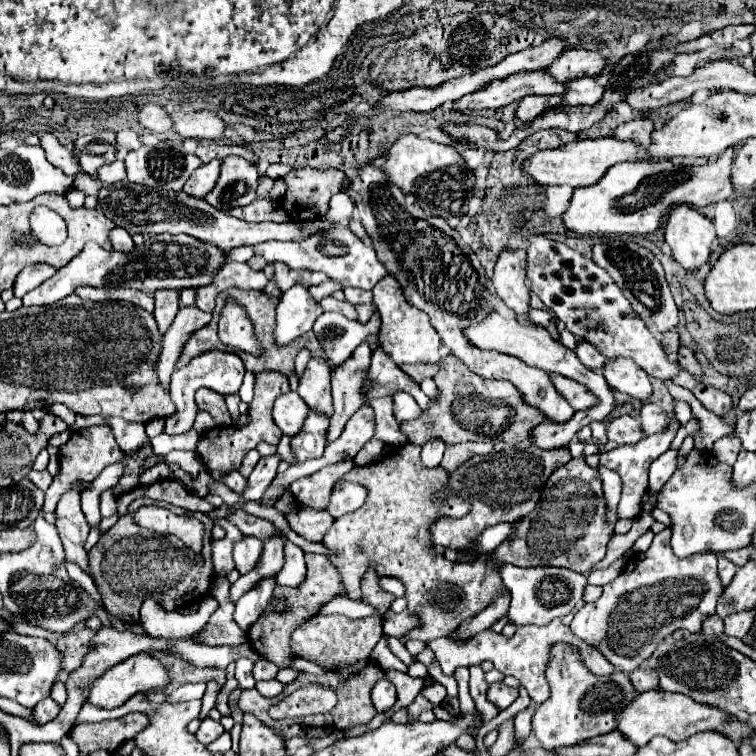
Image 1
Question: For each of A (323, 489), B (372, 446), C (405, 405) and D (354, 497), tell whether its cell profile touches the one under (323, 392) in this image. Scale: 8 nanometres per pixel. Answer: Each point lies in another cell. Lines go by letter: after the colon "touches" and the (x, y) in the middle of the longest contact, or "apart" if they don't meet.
A: apart
B: apart
C: apart
D: apart

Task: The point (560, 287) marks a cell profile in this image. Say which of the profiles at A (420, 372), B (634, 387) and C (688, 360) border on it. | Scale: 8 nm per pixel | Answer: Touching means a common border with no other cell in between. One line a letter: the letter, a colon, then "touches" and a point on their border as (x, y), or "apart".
A: apart
B: touches (634, 362)
C: touches (676, 361)

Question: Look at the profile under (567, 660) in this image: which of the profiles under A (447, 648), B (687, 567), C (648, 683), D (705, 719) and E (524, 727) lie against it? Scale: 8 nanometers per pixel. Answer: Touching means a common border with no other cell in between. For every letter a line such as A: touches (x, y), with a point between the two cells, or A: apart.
A: touches (580, 658)
B: touches (622, 672)
C: touches (631, 684)
D: touches (621, 710)
E: touches (530, 722)

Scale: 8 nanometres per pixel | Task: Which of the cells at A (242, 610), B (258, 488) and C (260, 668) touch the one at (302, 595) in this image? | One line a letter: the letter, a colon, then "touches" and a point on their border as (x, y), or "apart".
A: touches (257, 619)
B: apart
C: touches (270, 661)

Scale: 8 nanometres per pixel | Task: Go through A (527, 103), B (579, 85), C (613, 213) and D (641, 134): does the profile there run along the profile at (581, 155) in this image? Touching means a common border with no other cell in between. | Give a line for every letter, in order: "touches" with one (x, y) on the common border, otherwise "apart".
A: apart
B: apart
C: touches (603, 174)
D: touches (626, 139)

